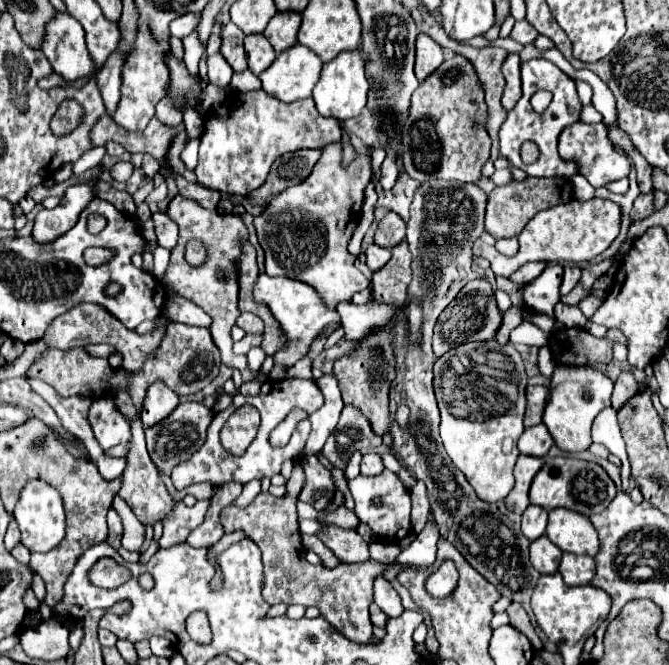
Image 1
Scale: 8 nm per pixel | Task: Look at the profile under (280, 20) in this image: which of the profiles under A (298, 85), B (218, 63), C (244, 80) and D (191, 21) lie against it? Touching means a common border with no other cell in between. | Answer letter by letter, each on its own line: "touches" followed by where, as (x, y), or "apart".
A: touches (287, 49)
B: apart
C: apart
D: apart

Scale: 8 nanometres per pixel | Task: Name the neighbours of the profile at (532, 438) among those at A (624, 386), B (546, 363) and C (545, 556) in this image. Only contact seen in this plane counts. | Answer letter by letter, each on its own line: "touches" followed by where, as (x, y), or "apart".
A: apart
B: apart
C: apart

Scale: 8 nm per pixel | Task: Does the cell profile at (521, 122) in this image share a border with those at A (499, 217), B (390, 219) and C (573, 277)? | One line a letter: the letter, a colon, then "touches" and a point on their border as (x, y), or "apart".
A: touches (548, 176)
B: apart
C: apart

